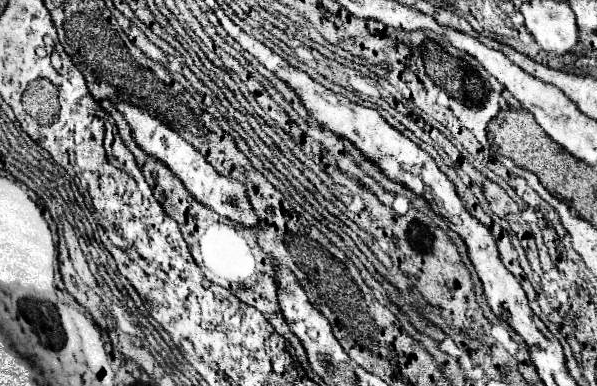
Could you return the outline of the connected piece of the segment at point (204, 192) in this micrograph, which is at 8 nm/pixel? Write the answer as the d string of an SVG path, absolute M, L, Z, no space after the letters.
M111 98L111 100L117 106L117 110L123 112L123 116L127 118L127 122L129 122L129 126L133 130L133 138L139 142L139 146L147 154L159 158L163 164L167 164L171 170L175 170L175 174L179 174L179 178L185 182L187 190L191 190L195 200L203 202L205 206L211 206L215 212L219 212L219 216L233 218L235 222L239 222L243 226L257 224L255 212L251 210L251 204L247 202L247 194L245 194L243 186L239 186L239 182L235 182L233 178L225 178L225 176L217 174L213 170L213 166L187 140L183 140L175 130L165 126L163 122L159 122L151 114L123 102L121 98Z

